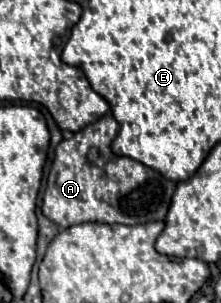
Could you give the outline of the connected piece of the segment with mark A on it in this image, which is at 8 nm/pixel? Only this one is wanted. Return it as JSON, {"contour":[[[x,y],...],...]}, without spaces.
{"contour":[[[105,114],[57,146],[43,194],[43,214],[49,220],[61,228],[85,222],[133,226],[165,220],[177,184],[133,158],[117,156],[111,150],[117,132],[119,124],[113,114]]]}

